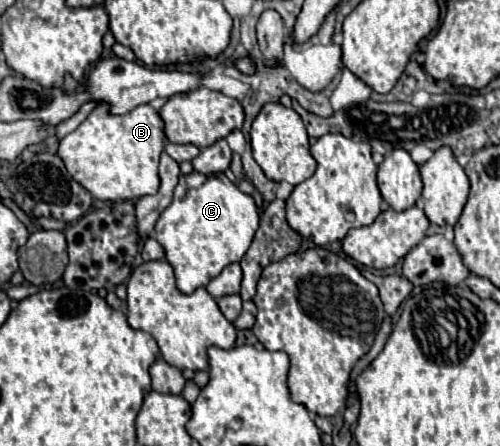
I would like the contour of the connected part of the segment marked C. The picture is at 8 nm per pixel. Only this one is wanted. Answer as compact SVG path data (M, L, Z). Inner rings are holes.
M193 170L191 174L179 176L173 202L161 212L155 224L155 238L163 246L167 262L175 270L177 288L183 294L191 294L199 286L207 286L209 280L213 280L225 266L229 266L231 262L239 262L243 258L257 232L257 226L259 226L259 210L249 194L243 194L223 172L201 174Z

